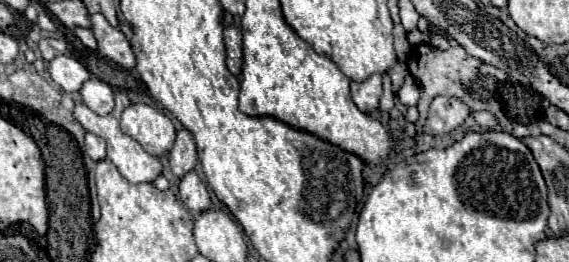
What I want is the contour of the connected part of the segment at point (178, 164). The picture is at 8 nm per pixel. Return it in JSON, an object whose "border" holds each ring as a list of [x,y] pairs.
{"border":[[[180,128],[176,132],[176,140],[174,140],[174,146],[170,150],[170,168],[172,168],[174,176],[182,178],[182,174],[190,172],[196,166],[196,162],[198,162],[196,140],[190,134],[190,130]]]}

